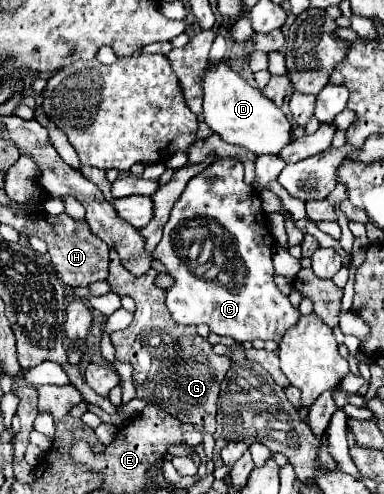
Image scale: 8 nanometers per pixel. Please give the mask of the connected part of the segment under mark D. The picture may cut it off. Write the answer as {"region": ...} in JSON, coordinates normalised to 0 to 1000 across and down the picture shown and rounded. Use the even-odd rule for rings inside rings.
{"region":[[[586,117],[565,130],[544,126],[523,178],[529,239],[586,287],[622,291],[659,312],[727,312],[727,304],[758,287],[758,251],[742,231],[669,178],[648,174],[617,146],[607,146]]]}

